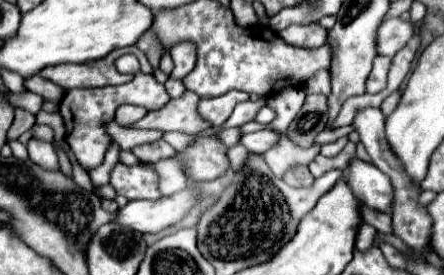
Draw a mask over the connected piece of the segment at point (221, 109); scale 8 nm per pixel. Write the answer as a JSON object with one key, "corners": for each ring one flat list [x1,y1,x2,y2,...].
{"corners":[[229,91,221,97,213,99,201,99,199,101,199,113,203,115,205,121,209,121,213,127,219,127,233,111,233,107,241,101,247,101,249,95,243,91]]}

